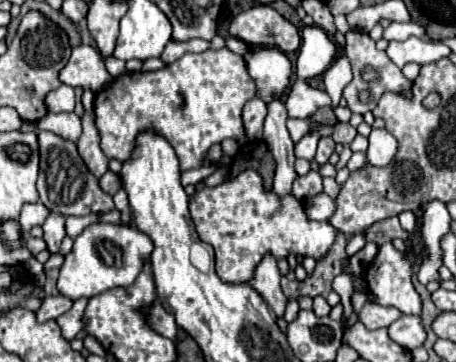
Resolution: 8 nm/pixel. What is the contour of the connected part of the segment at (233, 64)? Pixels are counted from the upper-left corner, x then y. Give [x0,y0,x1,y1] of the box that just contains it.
[94,48,254,170]

